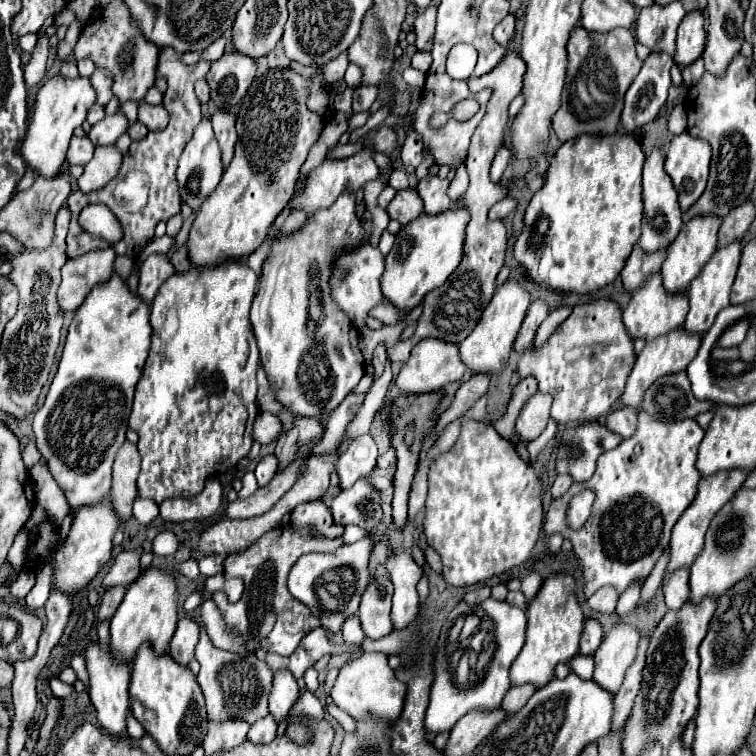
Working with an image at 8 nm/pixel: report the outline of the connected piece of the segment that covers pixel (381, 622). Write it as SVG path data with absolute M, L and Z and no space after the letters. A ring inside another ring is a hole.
M378 567L372 583L360 601L360 623L370 639L380 639L392 631L390 621L392 605L392 581L384 567Z

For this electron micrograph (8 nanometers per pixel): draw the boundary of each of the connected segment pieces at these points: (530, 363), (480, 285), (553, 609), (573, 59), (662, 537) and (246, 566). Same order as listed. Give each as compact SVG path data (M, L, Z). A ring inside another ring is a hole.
M598 299L588 305L576 305L570 317L560 325L558 333L554 333L546 345L540 349L526 349L518 361L518 375L520 379L528 375L536 375L540 383L540 391L554 397L552 403L552 419L556 423L584 423L592 419L600 419L612 407L612 403L622 395L624 383L634 367L636 355L632 347L632 337L626 333L622 323L620 307L610 299Z
M510 51L500 61L500 65L494 67L490 73L486 73L484 77L476 77L476 79L468 81L472 91L474 91L474 87L494 87L494 93L490 97L488 111L486 111L484 119L480 121L480 125L476 127L476 131L472 135L472 141L470 141L470 151L468 151L468 157L466 157L470 187L456 203L458 207L464 207L464 209L470 211L470 221L466 225L462 261L456 267L456 271L446 279L444 285L436 287L434 291L430 291L424 297L422 315L418 319L416 331L410 339L400 339L400 333L397 333L397 325L385 325L380 330L373 330L365 326L359 331L359 347L366 362L372 363L373 351L381 343L386 347L388 359L398 361L398 363L408 361L412 347L426 337L436 337L436 339L444 339L444 341L450 341L450 343L460 343L460 341L464 341L464 337L468 333L472 333L472 329L478 323L482 311L490 303L490 299L494 295L494 289L496 289L496 275L504 265L504 253L506 253L508 237L506 237L506 227L504 227L502 219L490 221L488 211L496 201L500 201L508 195L508 189L500 183L492 183L490 175L488 175L488 169L490 169L490 163L492 163L498 147L504 145L504 137L508 133L508 107L510 107L512 99L522 91L524 73L526 73L526 63L520 59L520 55L516 51Z
M552 575L552 577L548 577L544 581L540 593L536 595L536 599L528 605L526 617L528 617L526 643L524 643L522 651L518 653L518 657L514 659L512 667L510 667L510 679L512 679L512 685L530 683L530 685L536 685L536 687L544 687L546 683L550 683L554 679L554 671L556 671L558 663L570 663L570 659L580 653L578 645L580 645L582 631L584 631L584 615L582 615L582 609L578 605L574 579L570 575Z
M576 25L572 29L566 45L568 71L560 99L562 103L552 117L552 129L562 143L580 135L612 135L618 131L624 93L642 67L634 45L636 39L630 29L618 27L616 31L608 31L602 35L586 31L582 25Z
M640 411L638 431L616 449L600 455L598 469L588 481L574 483L562 497L550 503L543 523L544 533L546 537L560 533L564 539L572 541L576 559L582 567L584 597L590 597L600 587L614 587L622 593L632 583L644 581L650 575L670 543L674 523L696 497L700 481L696 453L702 439L704 429L696 419L662 423ZM636 445L642 447L640 455L634 453ZM582 489L594 489L596 503L584 529L572 531L566 527L566 510L570 497Z
M290 525L290 527L276 527L268 533L264 533L246 551L226 557L224 577L226 579L228 577L242 577L244 579L244 593L238 603L230 605L228 597L222 591L218 591L218 593L214 593L214 601L220 609L226 625L234 633L244 637L246 651L254 651L254 649L266 645L274 653L290 655L308 631L320 627L320 621L308 611L308 607L288 593L288 587L286 587L288 571L292 569L296 559L300 559L304 553L330 553L330 551L338 549L342 543L344 541L340 537L338 539L312 537L306 531L294 529ZM300 615L304 617L304 621L298 625L292 625L292 623L296 623L296 617L300 617ZM266 621L274 621L274 625L268 629Z

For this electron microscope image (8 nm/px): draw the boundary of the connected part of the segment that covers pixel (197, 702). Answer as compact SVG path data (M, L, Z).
M142 645L132 661L132 715L144 725L166 755L190 755L202 745L208 715L202 689L188 667L180 667L170 655L156 655L150 645Z

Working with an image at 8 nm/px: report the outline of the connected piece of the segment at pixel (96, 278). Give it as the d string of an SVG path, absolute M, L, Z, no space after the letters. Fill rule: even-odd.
M92 251L76 259L68 259L62 267L62 283L58 289L58 305L62 311L76 311L94 285L106 283L114 275L116 251Z

